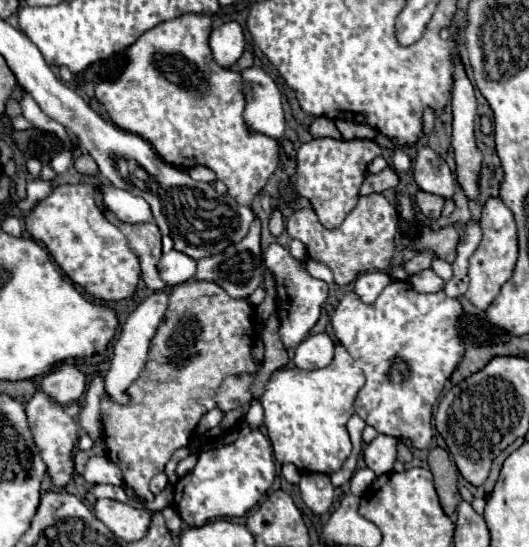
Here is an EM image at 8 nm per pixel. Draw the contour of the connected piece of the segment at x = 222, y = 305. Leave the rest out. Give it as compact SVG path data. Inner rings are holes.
M188 282L178 284L170 290L170 306L162 324L156 330L156 336L150 342L148 362L126 390L128 404L118 404L110 396L102 394L102 426L104 440L108 446L108 458L122 470L124 484L146 502L154 500L148 484L150 480L164 470L166 462L178 448L184 448L198 426L200 418L216 406L216 390L222 380L240 372L256 372L256 364L250 356L254 342L254 322L252 322L252 306L246 300L230 298L218 284L214 282Z

